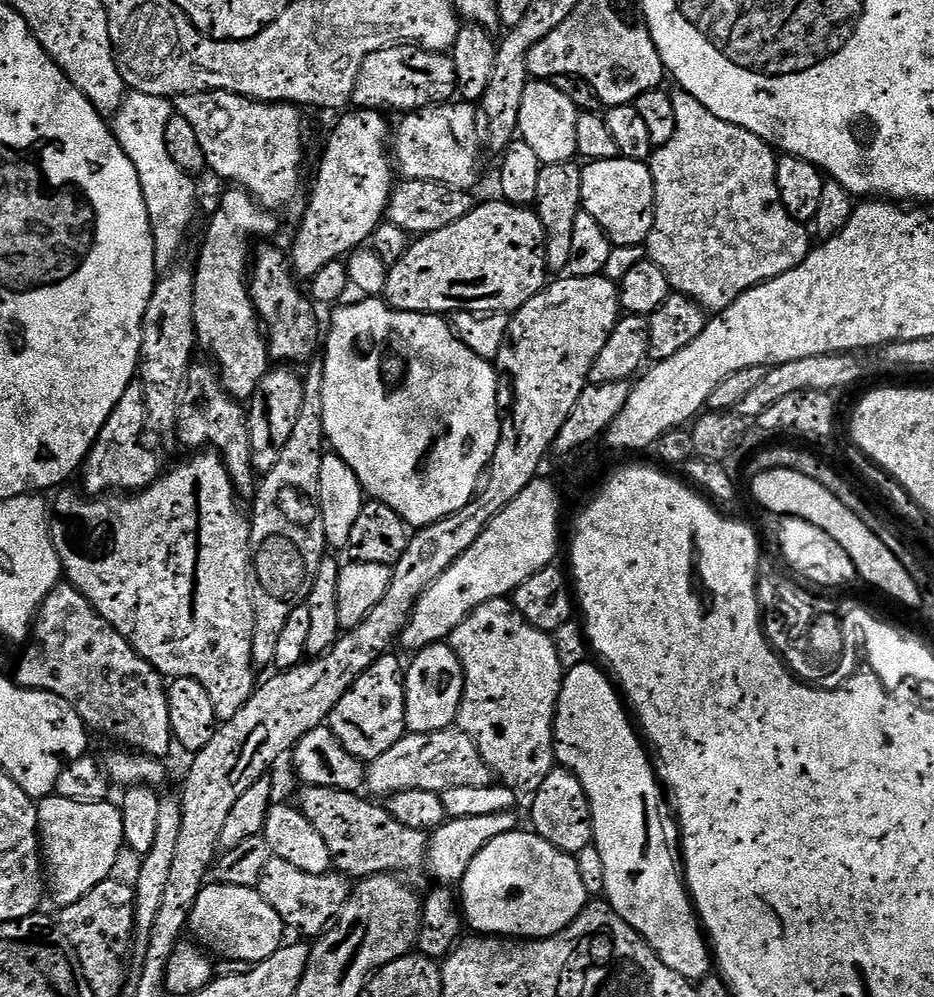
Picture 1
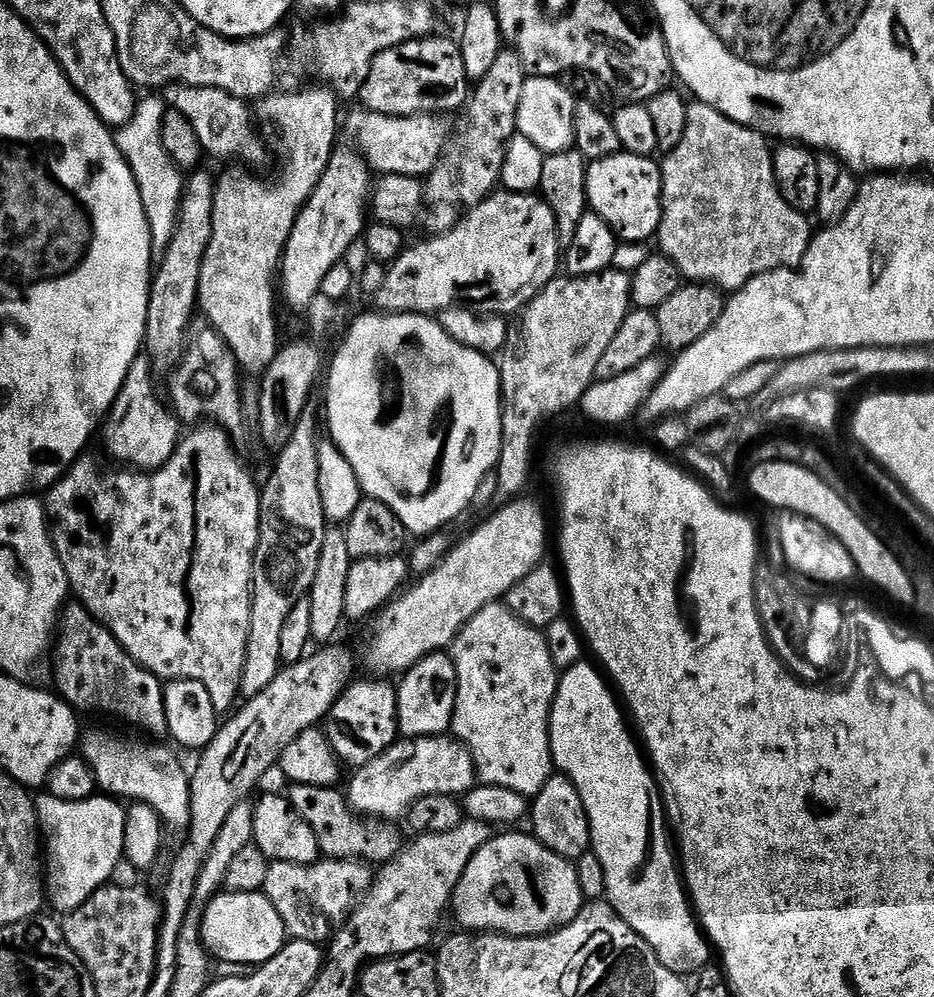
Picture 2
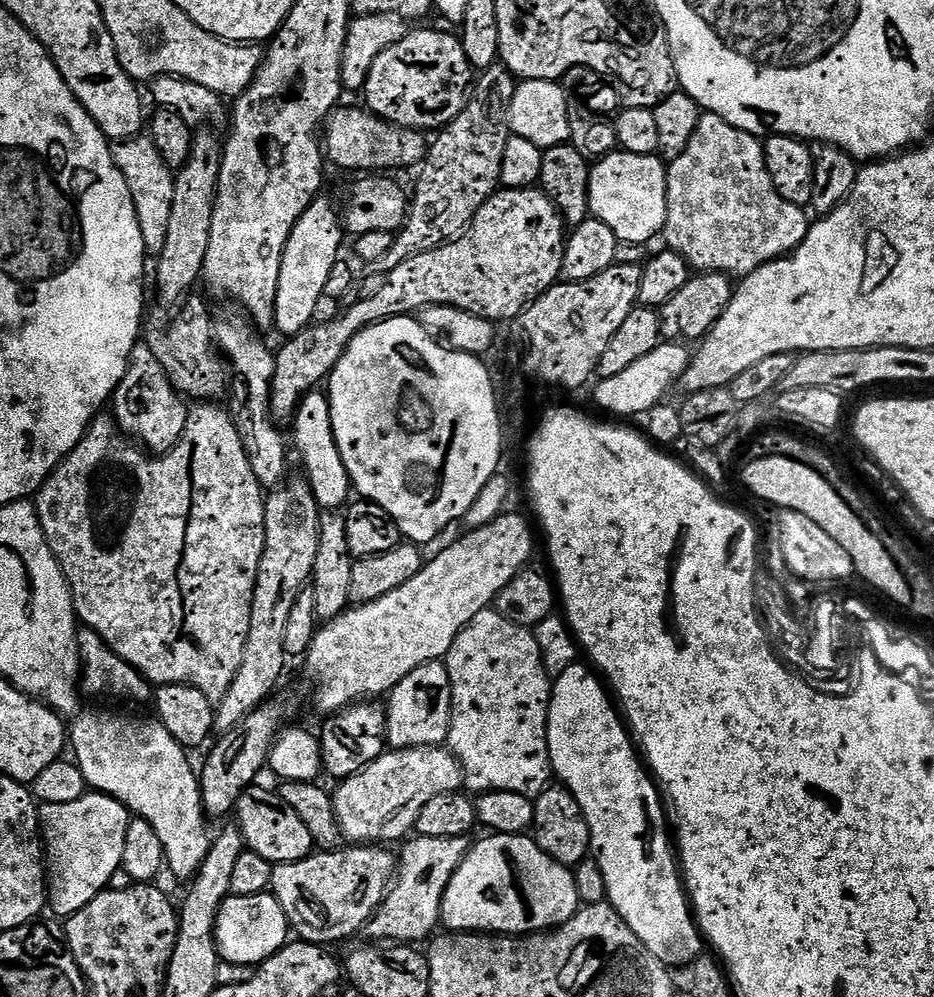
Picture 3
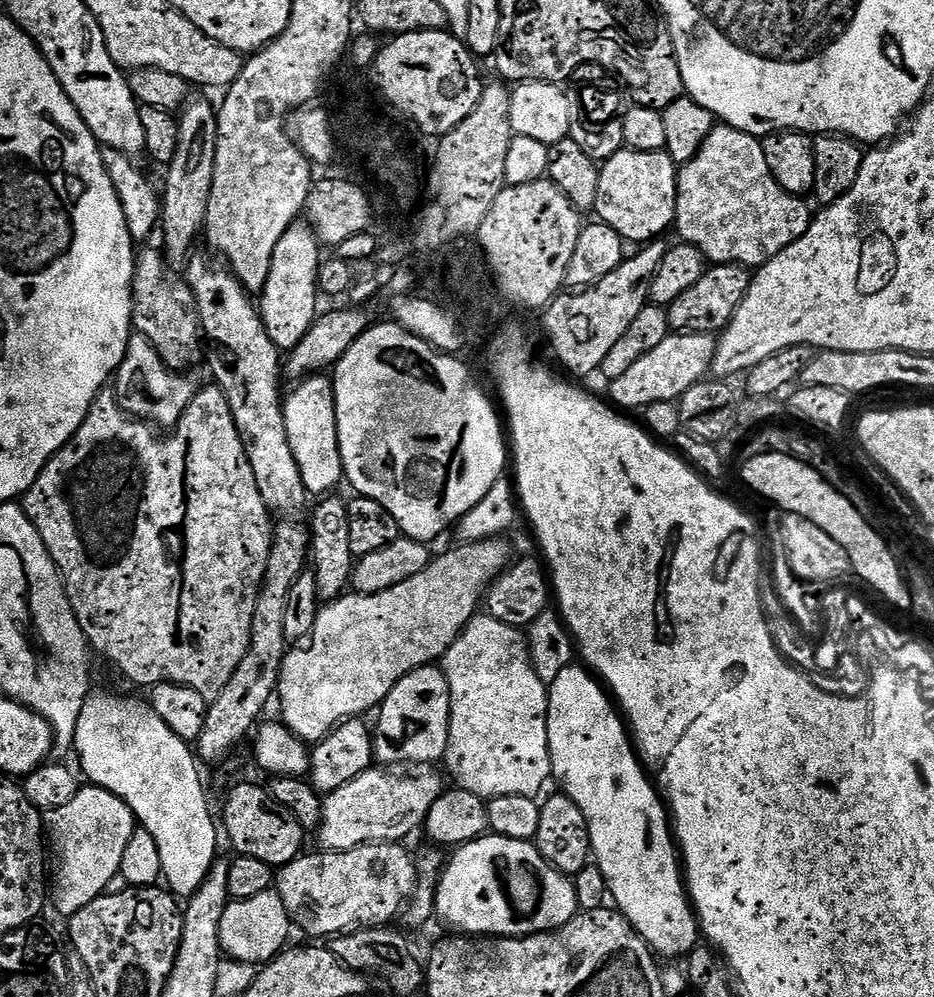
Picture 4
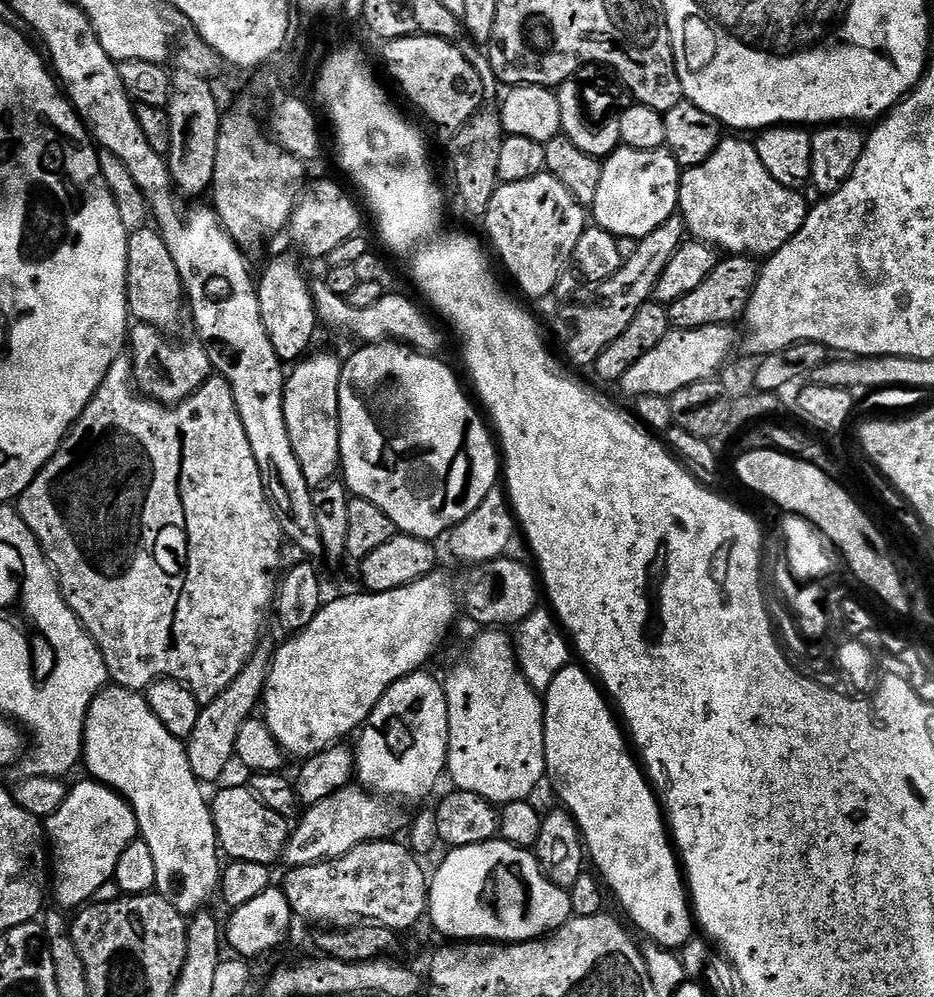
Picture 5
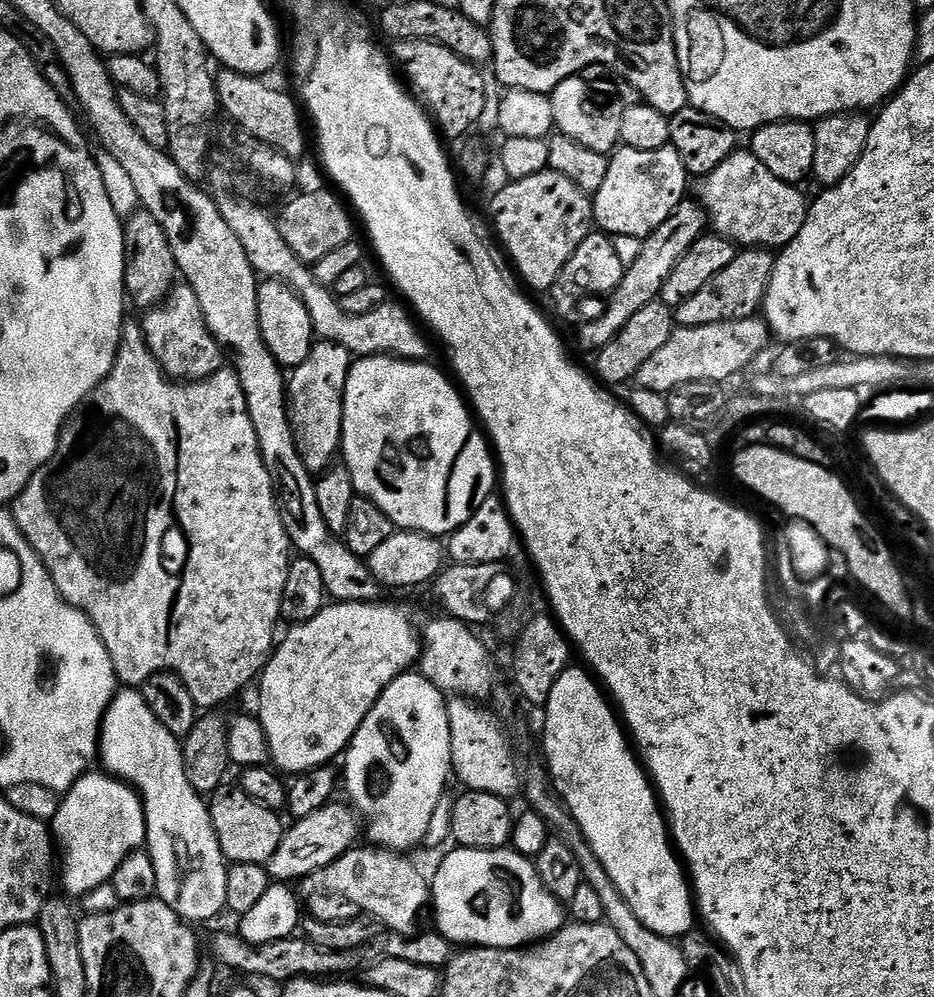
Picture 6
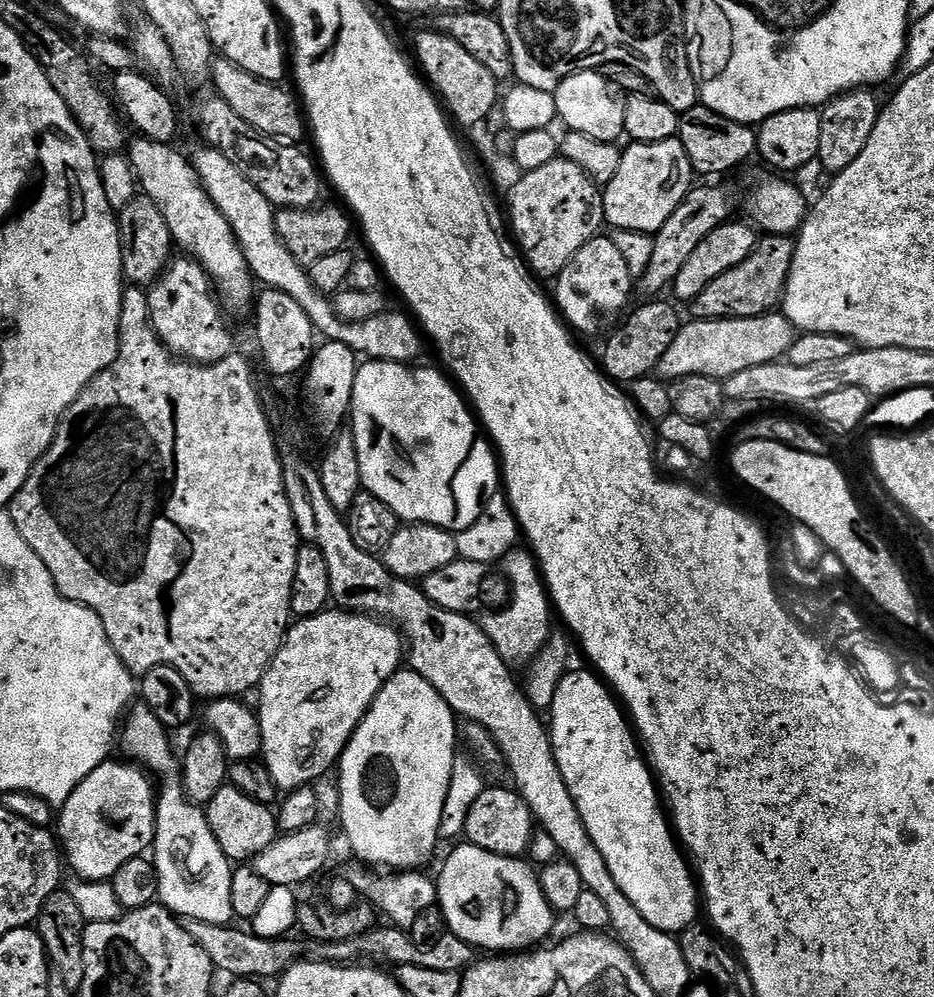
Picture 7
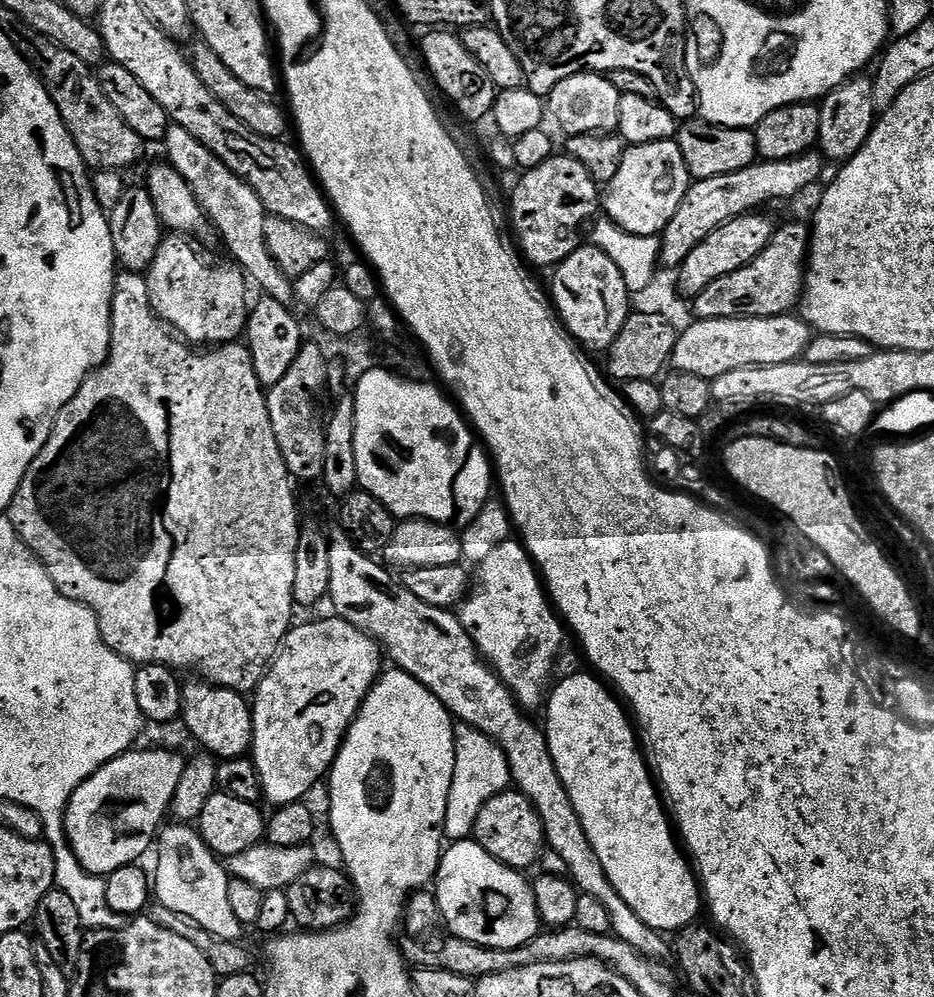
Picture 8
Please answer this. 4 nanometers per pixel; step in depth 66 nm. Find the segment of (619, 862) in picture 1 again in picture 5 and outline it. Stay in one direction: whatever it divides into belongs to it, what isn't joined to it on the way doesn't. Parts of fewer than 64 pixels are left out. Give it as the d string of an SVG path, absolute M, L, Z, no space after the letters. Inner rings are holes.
M569 666L561 670L558 678L550 682L550 690L542 696L547 779L550 784L552 780L553 790L560 795L560 800L564 803L561 805L575 818L580 835L584 838L587 855L591 863L592 860L596 863L595 871L602 877L607 891L616 895L616 900L624 907L625 914L636 923L637 930L645 932L647 939L653 944L661 944L663 948L673 950L683 949L694 936L694 912L690 907L686 880L682 875L665 817L662 815L662 805L653 785L646 779L637 757L630 751L625 733L601 685L583 667L576 667Z

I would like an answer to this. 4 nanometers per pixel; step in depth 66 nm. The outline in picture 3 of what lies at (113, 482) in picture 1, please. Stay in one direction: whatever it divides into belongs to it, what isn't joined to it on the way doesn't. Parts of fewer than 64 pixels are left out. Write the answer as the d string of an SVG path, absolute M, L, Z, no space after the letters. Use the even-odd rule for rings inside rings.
M137 342L128 359L126 374L110 401L111 415L121 433L139 442L145 449L163 454L169 452L182 438L189 411L185 397L172 387L158 358L148 349L147 343Z

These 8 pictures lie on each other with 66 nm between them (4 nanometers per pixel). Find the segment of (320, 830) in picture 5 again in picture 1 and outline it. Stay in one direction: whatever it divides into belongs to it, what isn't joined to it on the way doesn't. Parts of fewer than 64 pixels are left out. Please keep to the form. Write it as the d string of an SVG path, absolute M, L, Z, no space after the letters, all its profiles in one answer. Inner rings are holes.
M458 726L434 730L433 732L408 732L386 754L382 754L366 770L366 788L372 791L373 797L387 798L393 792L402 790L430 790L431 792L444 793L454 786L486 786L493 783L494 774L488 768L488 764L482 757L474 738L466 734Z

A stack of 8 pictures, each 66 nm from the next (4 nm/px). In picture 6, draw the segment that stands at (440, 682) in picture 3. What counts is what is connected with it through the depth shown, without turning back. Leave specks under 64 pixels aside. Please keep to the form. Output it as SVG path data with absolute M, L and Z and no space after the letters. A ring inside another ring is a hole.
M409 670L404 675L399 676L394 682L390 682L390 686L386 686L386 690L378 698L376 705L370 710L370 714L366 714L366 718L362 722L362 726L358 726L358 730L354 734L354 738L346 751L343 753L344 760L344 776L342 772L342 788L348 791L347 799L350 801L351 807L368 823L368 836L373 845L381 848L389 849L393 852L401 854L407 853L407 848L423 845L426 838L426 830L430 826L430 818L434 818L434 810L438 810L440 801L445 799L446 792L444 787L448 784L448 776L453 775L452 770L452 751L450 750L450 718L448 717L448 700L445 693L439 692L438 689L429 682L425 676L421 676L419 671Z

